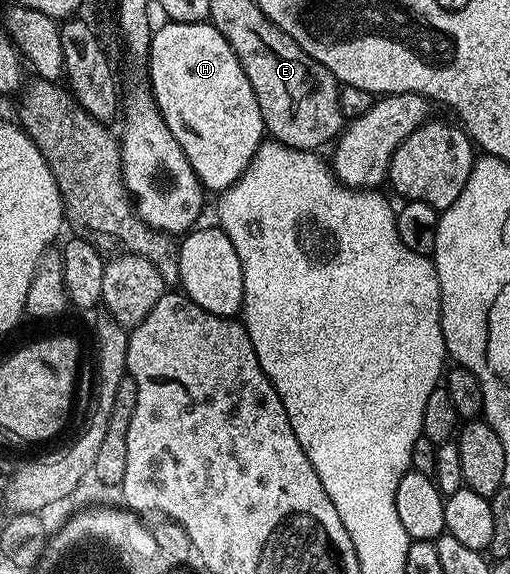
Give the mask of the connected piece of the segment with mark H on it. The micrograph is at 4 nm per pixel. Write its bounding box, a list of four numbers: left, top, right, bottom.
[149,22,265,194]

